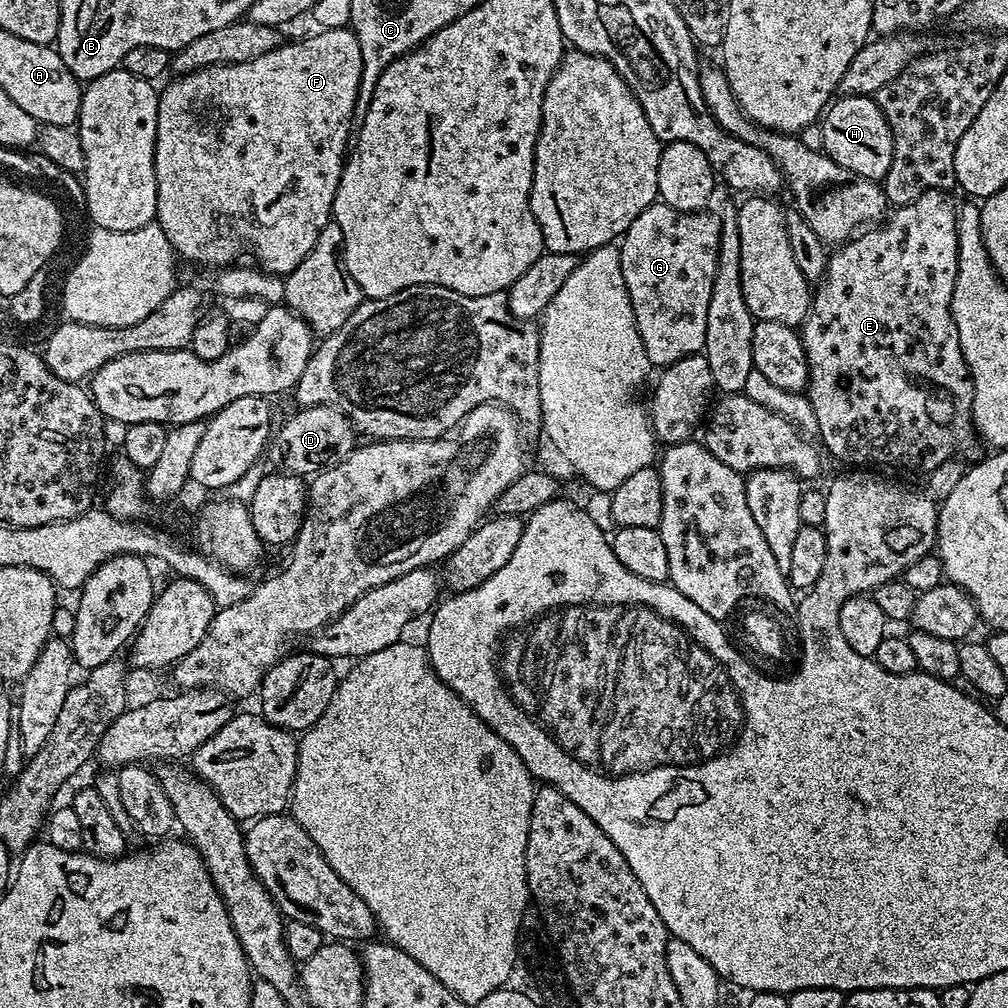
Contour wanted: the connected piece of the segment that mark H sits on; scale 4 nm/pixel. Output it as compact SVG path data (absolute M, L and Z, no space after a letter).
M840 96L823 113L818 125L822 132L824 155L838 162L838 166L862 174L862 178L883 181L892 165L892 131L873 97Z

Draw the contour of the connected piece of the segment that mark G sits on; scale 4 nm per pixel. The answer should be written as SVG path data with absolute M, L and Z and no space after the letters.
M663 202L650 205L626 229L619 241L622 278L630 294L636 325L646 346L649 365L667 366L679 359L703 353L706 342L706 314L709 309L715 270L718 266L720 217L711 211L683 212Z

